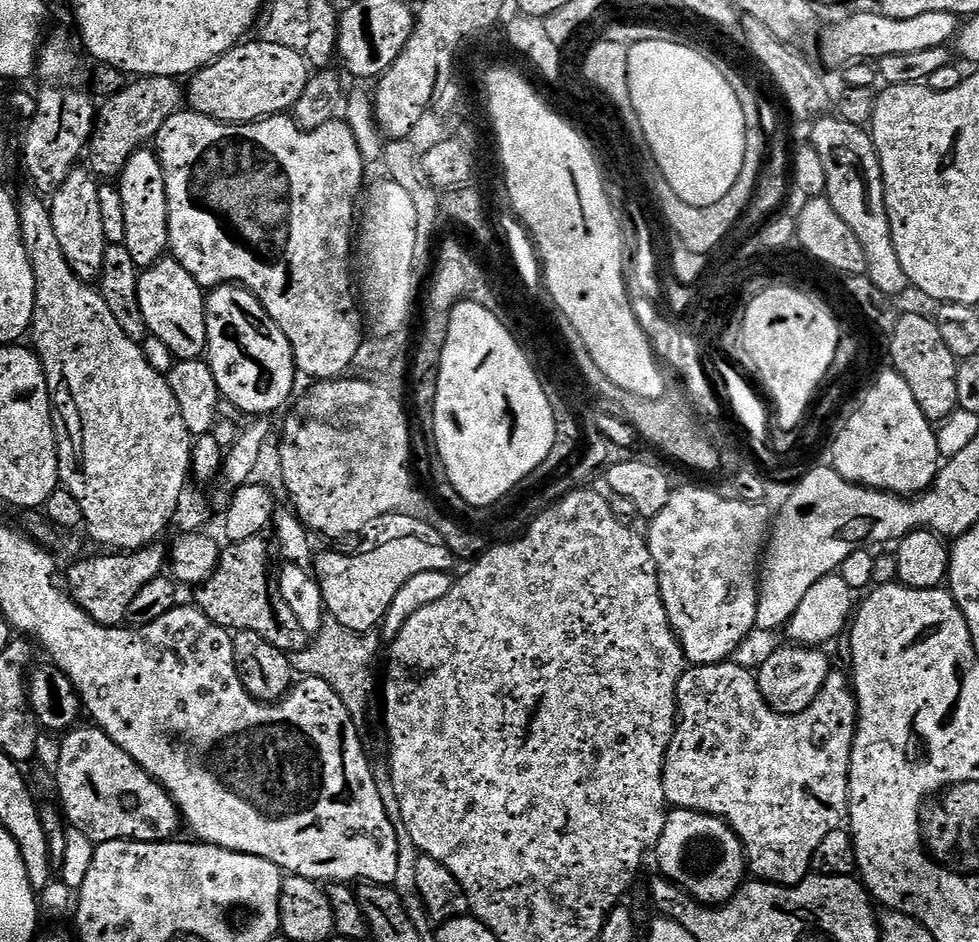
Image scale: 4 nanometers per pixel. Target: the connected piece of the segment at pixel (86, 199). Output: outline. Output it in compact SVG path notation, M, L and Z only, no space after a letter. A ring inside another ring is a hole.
M77 166L72 169L72 173L68 175L66 182L62 182L62 186L57 192L51 193L50 196L54 230L58 234L58 242L62 245L62 252L66 254L70 266L78 274L80 280L89 282L99 281L100 275L102 274L104 255L109 246L106 234L102 230L102 206L98 202L99 189L100 184L98 183L97 177L87 167Z

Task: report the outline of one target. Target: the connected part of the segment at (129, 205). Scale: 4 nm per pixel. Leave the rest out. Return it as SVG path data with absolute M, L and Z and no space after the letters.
M145 146L135 152L126 162L118 177L118 187L122 194L124 210L124 242L134 262L141 268L151 268L159 260L165 259L169 251L168 242L168 199L164 171L160 157L151 147Z

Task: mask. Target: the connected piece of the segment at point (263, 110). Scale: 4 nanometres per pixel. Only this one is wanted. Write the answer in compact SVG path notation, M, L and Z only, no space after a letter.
M248 38L195 73L187 81L186 100L192 103L191 111L224 124L249 124L292 110L306 90L309 77L310 65L304 53Z

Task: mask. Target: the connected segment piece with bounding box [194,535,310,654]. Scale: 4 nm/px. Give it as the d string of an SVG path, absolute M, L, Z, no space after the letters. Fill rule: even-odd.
M263 535L248 541L229 543L221 551L220 561L210 578L195 589L195 607L203 610L211 620L236 632L253 632L278 650L298 654L310 643L310 635L298 622L290 607L283 601L280 585L274 579L268 544Z

